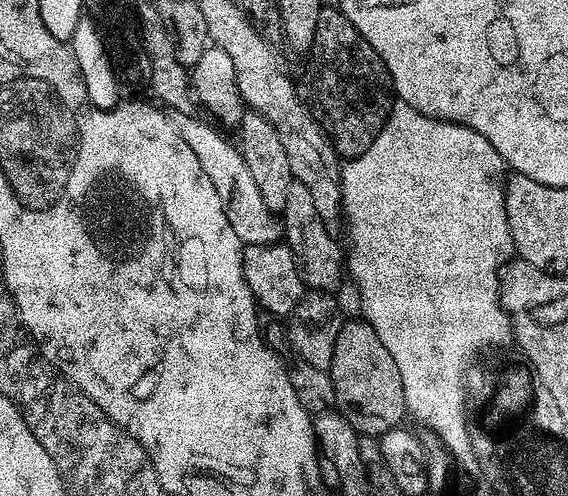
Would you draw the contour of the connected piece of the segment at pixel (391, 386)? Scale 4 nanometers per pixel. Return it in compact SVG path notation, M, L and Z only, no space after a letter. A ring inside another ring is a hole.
M347 319L338 335L338 351L334 354L328 375L334 387L333 407L366 438L377 438L388 430L399 427L408 413L404 402L404 385L400 382L400 370L392 362L392 354L384 342L376 338L376 330L365 319Z

